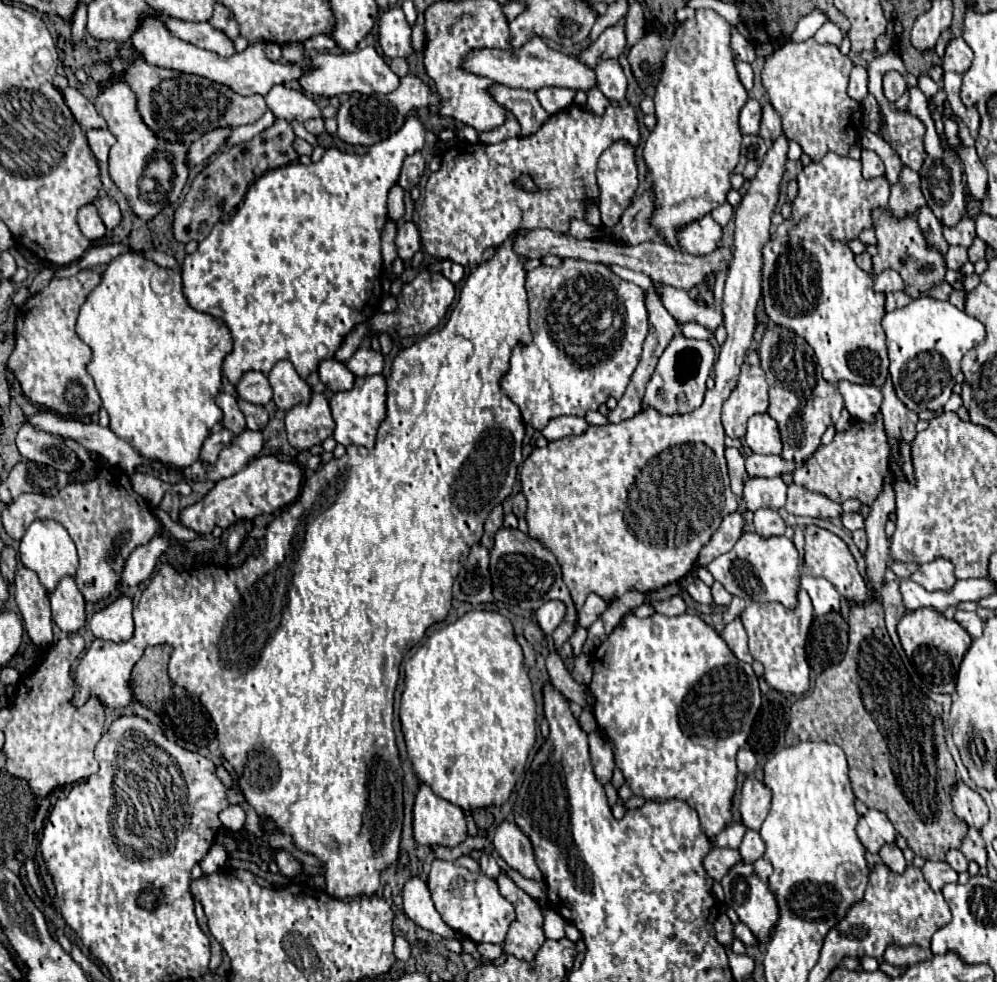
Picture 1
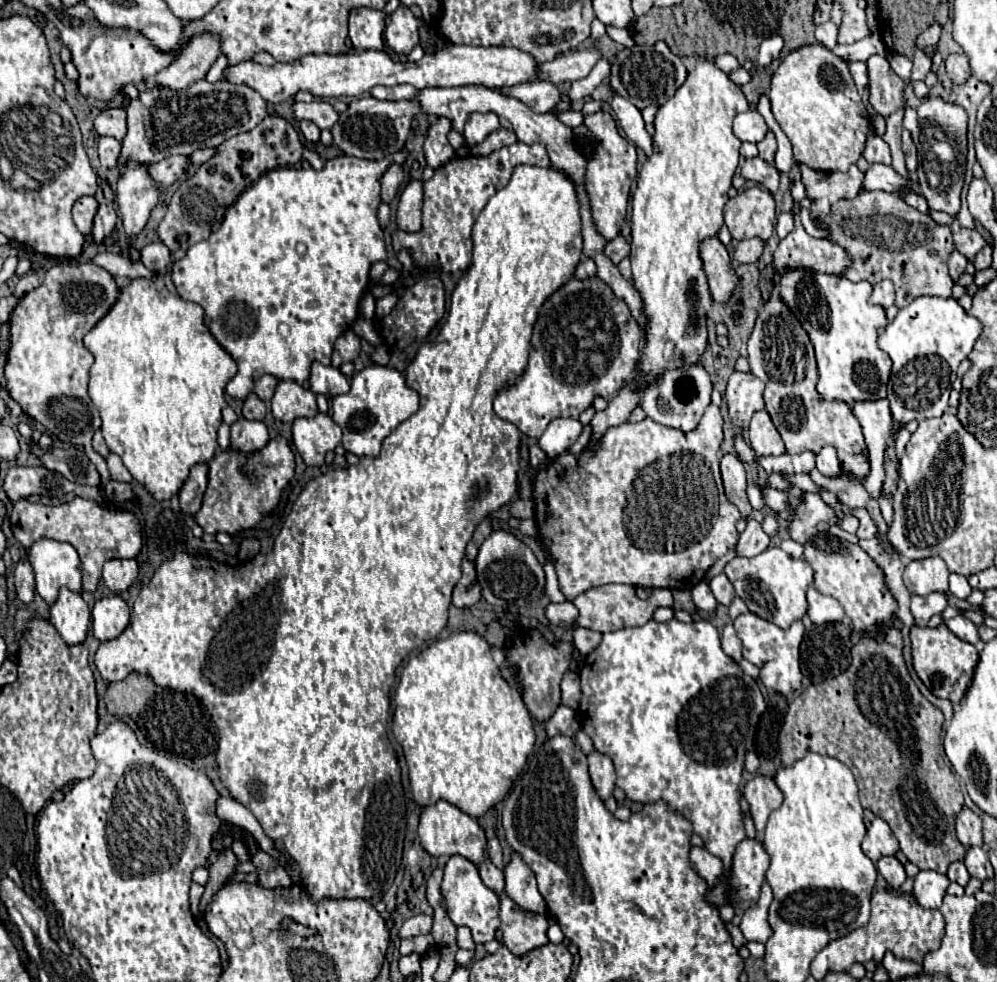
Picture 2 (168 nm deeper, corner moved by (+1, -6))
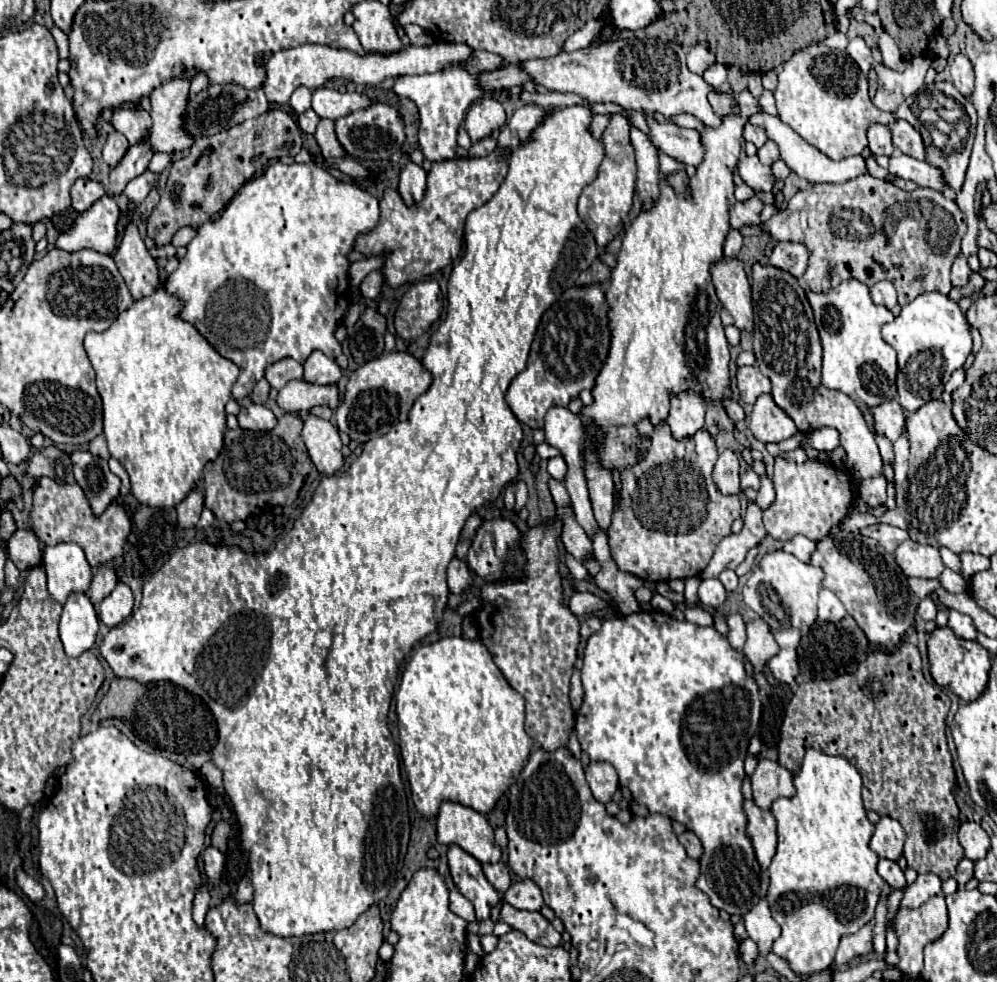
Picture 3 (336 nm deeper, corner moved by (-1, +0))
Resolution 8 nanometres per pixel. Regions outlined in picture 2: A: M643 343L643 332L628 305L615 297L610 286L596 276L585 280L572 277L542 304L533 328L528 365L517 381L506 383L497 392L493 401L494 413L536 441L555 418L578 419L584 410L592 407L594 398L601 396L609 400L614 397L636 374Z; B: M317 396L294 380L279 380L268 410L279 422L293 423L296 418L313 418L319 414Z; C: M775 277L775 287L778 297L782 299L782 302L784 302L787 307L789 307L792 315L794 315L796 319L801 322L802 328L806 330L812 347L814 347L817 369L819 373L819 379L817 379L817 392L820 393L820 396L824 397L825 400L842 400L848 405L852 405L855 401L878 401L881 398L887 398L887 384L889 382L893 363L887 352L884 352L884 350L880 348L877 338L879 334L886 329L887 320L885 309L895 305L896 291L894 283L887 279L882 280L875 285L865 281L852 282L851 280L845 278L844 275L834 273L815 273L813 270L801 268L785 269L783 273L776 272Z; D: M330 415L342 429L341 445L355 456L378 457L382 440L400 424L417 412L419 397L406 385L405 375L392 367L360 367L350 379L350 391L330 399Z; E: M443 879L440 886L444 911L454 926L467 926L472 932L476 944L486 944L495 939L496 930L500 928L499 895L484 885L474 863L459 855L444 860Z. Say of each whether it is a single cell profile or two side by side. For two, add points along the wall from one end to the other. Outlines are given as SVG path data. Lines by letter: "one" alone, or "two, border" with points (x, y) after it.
A: one
B: one
C: two, border (873, 285), (869, 300), (873, 304), (876, 303), (885, 308)
D: one
E: one

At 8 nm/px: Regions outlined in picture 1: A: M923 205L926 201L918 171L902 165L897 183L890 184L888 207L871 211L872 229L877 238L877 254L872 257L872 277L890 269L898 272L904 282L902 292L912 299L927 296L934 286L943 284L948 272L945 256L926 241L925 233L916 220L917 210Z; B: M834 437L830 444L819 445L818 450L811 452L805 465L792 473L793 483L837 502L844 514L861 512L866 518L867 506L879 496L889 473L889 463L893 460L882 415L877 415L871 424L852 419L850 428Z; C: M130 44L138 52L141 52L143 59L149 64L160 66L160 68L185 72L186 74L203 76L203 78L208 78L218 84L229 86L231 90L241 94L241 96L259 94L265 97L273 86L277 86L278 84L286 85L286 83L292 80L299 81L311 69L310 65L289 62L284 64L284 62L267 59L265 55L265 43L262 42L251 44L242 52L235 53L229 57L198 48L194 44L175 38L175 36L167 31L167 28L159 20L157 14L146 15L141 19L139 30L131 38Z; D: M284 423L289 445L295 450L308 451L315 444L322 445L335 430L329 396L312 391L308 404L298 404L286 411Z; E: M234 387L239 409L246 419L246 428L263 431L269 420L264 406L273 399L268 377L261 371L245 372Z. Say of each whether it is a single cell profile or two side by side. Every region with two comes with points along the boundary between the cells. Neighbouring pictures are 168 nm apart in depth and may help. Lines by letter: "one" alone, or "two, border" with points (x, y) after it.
A: two, border (888, 206), (899, 216), (908, 213), (915, 217)
B: two, border (841, 505), (851, 497), (867, 505)
C: one
D: one
E: two, border (238, 398), (258, 403), (263, 407)

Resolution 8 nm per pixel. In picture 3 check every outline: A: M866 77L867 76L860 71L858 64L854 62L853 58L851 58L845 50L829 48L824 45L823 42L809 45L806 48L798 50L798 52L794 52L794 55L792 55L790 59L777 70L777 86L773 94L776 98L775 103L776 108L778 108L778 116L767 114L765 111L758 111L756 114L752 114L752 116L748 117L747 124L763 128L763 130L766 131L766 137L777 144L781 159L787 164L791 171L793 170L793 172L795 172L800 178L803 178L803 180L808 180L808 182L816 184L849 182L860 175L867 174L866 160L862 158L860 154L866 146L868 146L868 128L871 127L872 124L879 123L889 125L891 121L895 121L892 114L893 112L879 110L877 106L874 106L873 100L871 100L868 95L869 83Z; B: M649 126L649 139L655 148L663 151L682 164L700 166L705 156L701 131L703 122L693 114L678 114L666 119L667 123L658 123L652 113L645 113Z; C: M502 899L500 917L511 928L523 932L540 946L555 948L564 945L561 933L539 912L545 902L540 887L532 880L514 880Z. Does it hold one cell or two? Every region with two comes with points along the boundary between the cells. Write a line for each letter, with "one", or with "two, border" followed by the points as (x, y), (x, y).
A: two, border (777, 117), (804, 140), (831, 159), (842, 159), (854, 154), (859, 155)
B: two, border (669, 122), (671, 121), (681, 127), (694, 128), (700, 132)
C: two, border (504, 901), (519, 909), (538, 911)

